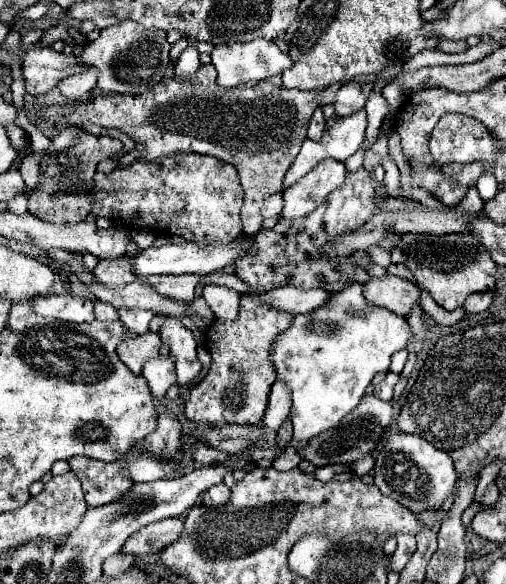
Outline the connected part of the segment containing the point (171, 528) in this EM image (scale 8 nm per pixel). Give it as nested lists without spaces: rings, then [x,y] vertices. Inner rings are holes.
[[[178,518],[162,520],[150,526],[144,526],[136,536],[130,536],[128,542],[122,546],[122,552],[132,556],[146,556],[164,550],[170,542],[175,542],[184,531],[184,521]]]

